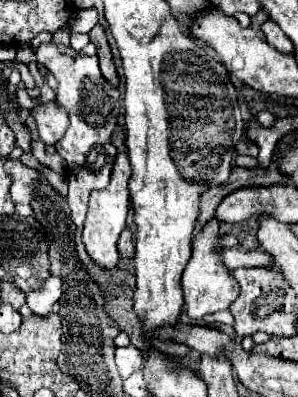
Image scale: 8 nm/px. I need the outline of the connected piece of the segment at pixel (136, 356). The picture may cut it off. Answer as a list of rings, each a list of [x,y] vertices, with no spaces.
[[[133,344],[127,348],[117,348],[117,366],[119,366],[119,374],[121,378],[129,378],[137,368],[143,366],[143,352],[139,348],[135,348]]]

